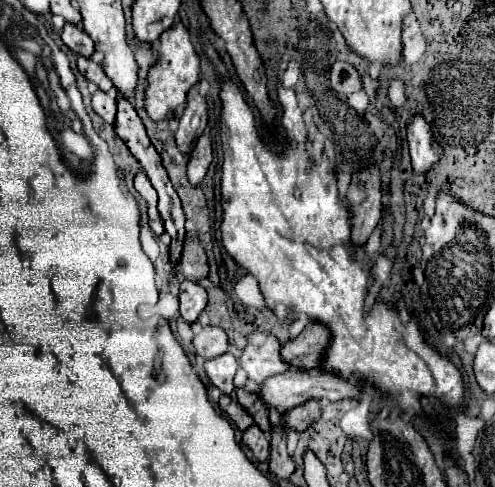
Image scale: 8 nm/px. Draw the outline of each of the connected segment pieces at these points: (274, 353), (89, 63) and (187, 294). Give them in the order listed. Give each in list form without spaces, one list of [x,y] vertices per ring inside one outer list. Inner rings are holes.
[[[252,332],[248,336],[248,344],[244,346],[244,352],[240,356],[240,366],[256,384],[264,382],[272,374],[288,370],[288,364],[280,358],[278,338],[264,332]]]
[[[78,56],[78,70],[86,80],[92,80],[100,90],[108,92],[112,88],[112,82],[108,82],[108,76],[104,74],[104,70],[100,70],[100,64],[96,64],[92,58]]]
[[[184,280],[180,284],[180,316],[186,322],[194,322],[198,318],[198,314],[206,308],[206,290],[190,280]]]

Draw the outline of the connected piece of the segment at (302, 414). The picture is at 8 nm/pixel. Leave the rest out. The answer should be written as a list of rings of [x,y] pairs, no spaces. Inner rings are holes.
[[[306,402],[304,406],[296,406],[296,408],[292,408],[292,410],[288,410],[286,414],[284,414],[284,426],[286,428],[296,428],[296,430],[304,430],[304,428],[308,428],[314,420],[318,420],[318,416],[320,416],[320,408],[318,408],[318,402]]]

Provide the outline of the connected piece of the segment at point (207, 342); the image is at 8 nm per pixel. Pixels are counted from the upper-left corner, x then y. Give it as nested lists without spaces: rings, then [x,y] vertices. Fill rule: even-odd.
[[[200,322],[192,324],[194,330],[194,350],[202,358],[216,358],[228,350],[228,336],[222,328],[216,326],[202,326]]]

